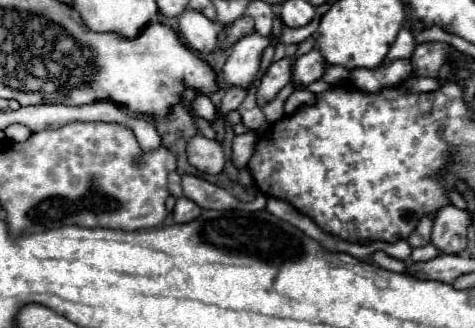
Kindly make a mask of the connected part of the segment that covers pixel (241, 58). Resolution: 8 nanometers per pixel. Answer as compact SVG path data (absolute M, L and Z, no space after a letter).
M257 32L241 38L233 46L233 50L223 66L225 84L245 88L245 90L251 88L259 76L261 56L263 56L263 50L267 46L269 46L269 38L261 36Z

